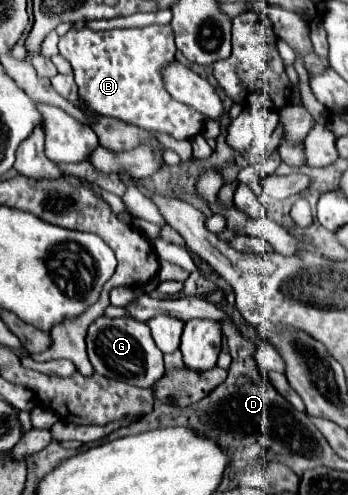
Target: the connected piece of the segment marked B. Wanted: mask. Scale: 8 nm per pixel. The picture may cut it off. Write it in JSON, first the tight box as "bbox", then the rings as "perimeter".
{"bbox":[59,24,205,140],"perimeter":[[[169,24],[113,28],[103,32],[89,28],[69,30],[59,42],[59,52],[73,66],[73,76],[81,98],[101,116],[121,118],[145,130],[165,132],[177,140],[189,140],[201,132],[205,116],[171,98],[161,80],[161,68],[175,58],[173,30]]]}

